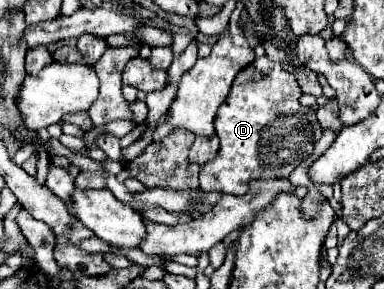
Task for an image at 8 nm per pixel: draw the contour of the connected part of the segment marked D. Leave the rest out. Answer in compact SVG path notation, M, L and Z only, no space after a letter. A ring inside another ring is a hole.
M264 56L242 68L232 84L228 98L218 108L214 126L220 138L220 150L218 156L200 170L200 190L240 196L248 192L248 182L256 178L288 178L290 172L314 152L314 146L322 136L316 110L300 106L300 86L294 74L286 72L280 64L268 62L270 60Z

